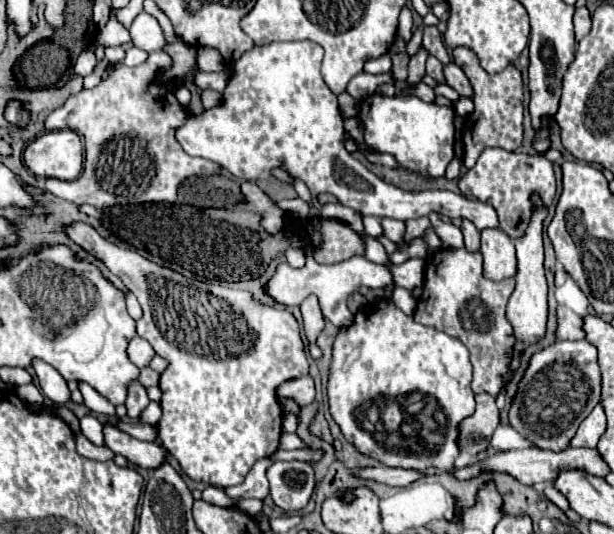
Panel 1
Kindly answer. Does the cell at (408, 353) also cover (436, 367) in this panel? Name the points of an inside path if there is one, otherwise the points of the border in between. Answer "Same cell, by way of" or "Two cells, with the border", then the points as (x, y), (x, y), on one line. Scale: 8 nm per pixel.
Same cell, by way of (425, 351)

